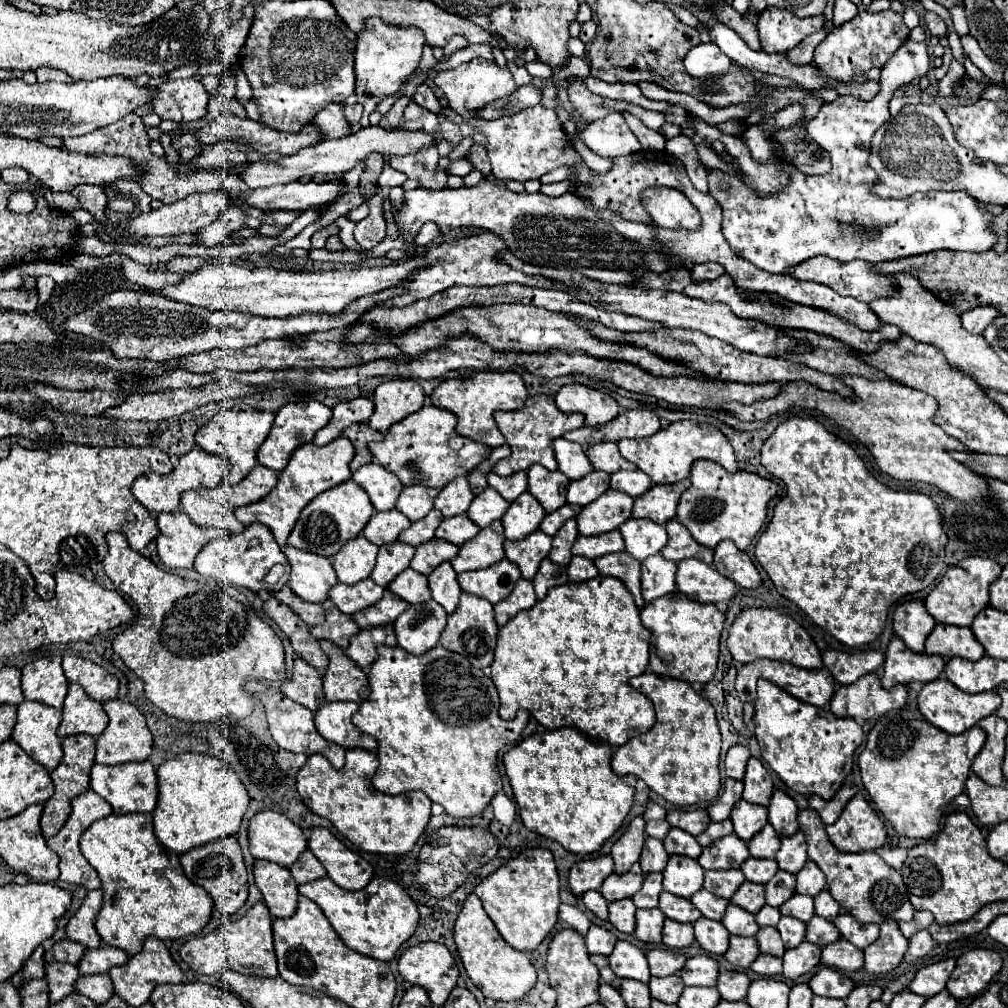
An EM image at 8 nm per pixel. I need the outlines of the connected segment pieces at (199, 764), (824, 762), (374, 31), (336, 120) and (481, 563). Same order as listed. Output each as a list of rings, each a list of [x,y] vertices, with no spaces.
[[[182,753],[182,755],[176,755],[174,759],[164,761],[158,767],[158,793],[160,793],[158,805],[152,811],[154,833],[166,849],[170,849],[178,855],[186,853],[188,849],[200,847],[204,843],[216,841],[224,835],[236,835],[240,829],[242,817],[248,809],[248,801],[250,801],[242,781],[236,777],[236,773],[226,763],[222,763],[216,757],[208,757],[208,755],[200,755],[200,753]]]
[[[760,679],[756,697],[756,739],[764,761],[796,793],[832,799],[854,765],[854,751],[862,743],[862,727],[854,719],[836,717],[828,711],[798,701],[774,683]]]
[[[366,19],[364,31],[356,33],[356,53],[354,53],[354,69],[356,69],[356,99],[364,105],[364,113],[372,113],[388,95],[396,95],[402,81],[418,67],[422,45],[426,43],[424,35],[414,27],[392,27],[382,19]]]
[[[330,103],[328,107],[324,107],[312,121],[312,125],[318,127],[322,139],[342,139],[346,135],[350,135],[350,125],[344,119],[342,113],[342,103]]]
[[[494,521],[488,527],[484,527],[474,539],[460,545],[458,555],[450,563],[456,573],[464,573],[490,567],[492,563],[498,563],[502,559],[504,559],[504,531],[502,523]]]

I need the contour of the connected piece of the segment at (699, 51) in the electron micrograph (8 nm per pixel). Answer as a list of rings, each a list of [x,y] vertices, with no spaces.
[[[700,43],[692,47],[684,59],[684,67],[692,77],[712,77],[730,71],[732,61],[714,43]]]

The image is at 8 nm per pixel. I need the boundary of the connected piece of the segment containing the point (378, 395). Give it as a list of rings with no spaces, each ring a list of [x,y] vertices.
[[[392,379],[384,381],[374,389],[374,415],[370,427],[386,433],[396,421],[418,411],[424,405],[424,391],[414,379]]]

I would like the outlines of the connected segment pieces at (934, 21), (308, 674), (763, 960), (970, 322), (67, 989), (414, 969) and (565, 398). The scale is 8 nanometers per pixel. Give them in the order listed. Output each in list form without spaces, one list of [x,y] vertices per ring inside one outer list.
[[[926,13],[924,21],[926,21],[926,27],[928,27],[930,35],[934,35],[934,37],[948,37],[948,27],[946,27],[942,17],[938,17],[936,13]]]
[[[300,657],[294,661],[292,679],[284,681],[280,691],[288,699],[308,707],[310,711],[318,711],[326,703],[322,693],[322,675]]]
[[[760,953],[758,959],[752,963],[750,967],[754,973],[764,975],[764,977],[772,977],[772,975],[780,975],[782,973],[782,959],[774,957],[774,955],[764,955]]]
[[[982,305],[982,307],[974,307],[966,311],[962,315],[962,325],[972,333],[982,333],[990,323],[994,323],[996,317],[1000,317],[1000,311],[996,307]]]
[[[48,963],[46,981],[50,987],[50,1003],[60,1003],[64,997],[76,991],[76,981],[80,973],[76,965],[70,963]]]
[[[420,943],[406,949],[398,959],[398,973],[410,985],[420,985],[434,1005],[444,1005],[458,981],[458,967],[442,943]]]
[[[580,383],[564,385],[554,395],[554,403],[564,413],[582,413],[588,427],[608,423],[618,415],[618,403],[610,395]]]

